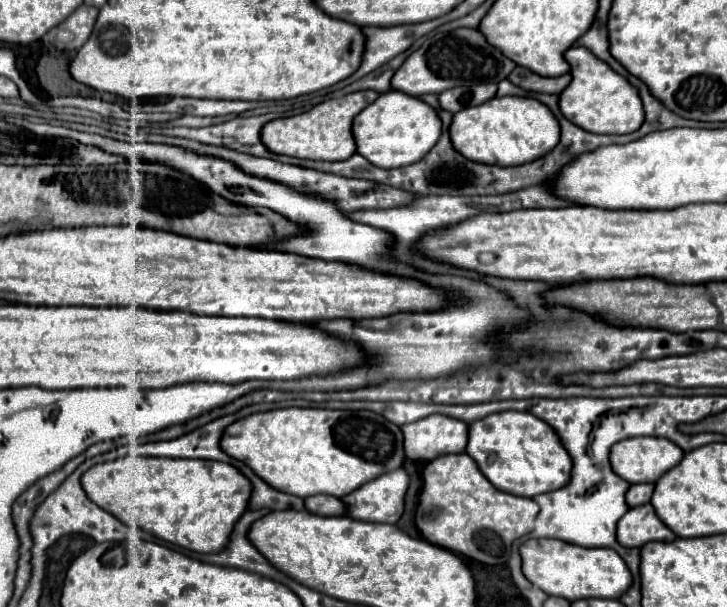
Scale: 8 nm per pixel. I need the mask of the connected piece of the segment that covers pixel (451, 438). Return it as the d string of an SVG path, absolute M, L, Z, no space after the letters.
M429 415L419 423L403 427L407 439L407 457L431 461L447 453L465 453L469 425L447 415Z

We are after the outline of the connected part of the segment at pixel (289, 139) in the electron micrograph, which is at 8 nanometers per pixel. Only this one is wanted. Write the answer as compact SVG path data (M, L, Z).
M357 91L341 99L323 101L307 113L301 113L289 119L269 121L261 131L261 141L267 145L269 151L281 153L281 155L291 155L291 157L301 157L301 159L321 159L321 161L349 159L357 149L353 131L351 131L353 119L377 97L379 97L377 91Z

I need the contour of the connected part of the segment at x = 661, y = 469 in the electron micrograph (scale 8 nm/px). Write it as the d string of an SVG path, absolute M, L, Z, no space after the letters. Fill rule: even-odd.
M633 437L611 449L613 471L629 483L655 483L683 459L681 447L661 437Z

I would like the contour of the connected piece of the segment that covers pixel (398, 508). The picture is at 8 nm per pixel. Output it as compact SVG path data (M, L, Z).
M405 469L389 471L379 479L359 487L355 495L343 499L347 503L347 515L363 521L397 523L403 515L403 497L409 487L409 475Z

